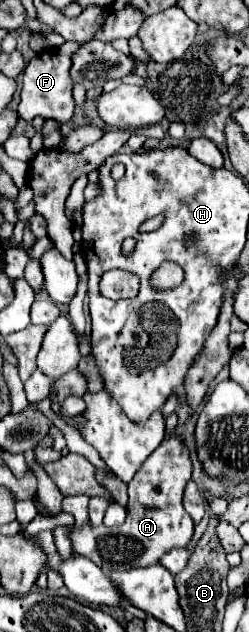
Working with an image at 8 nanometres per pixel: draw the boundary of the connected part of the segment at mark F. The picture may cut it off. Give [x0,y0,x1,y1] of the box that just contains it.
[18,43,78,121]

